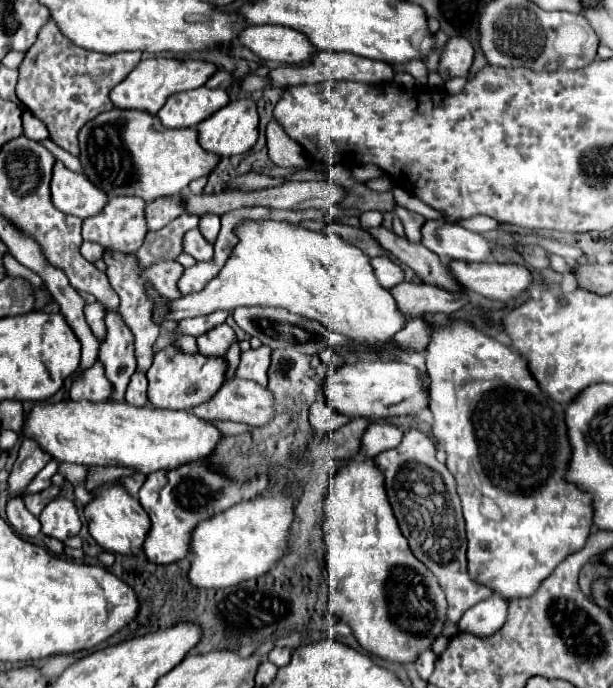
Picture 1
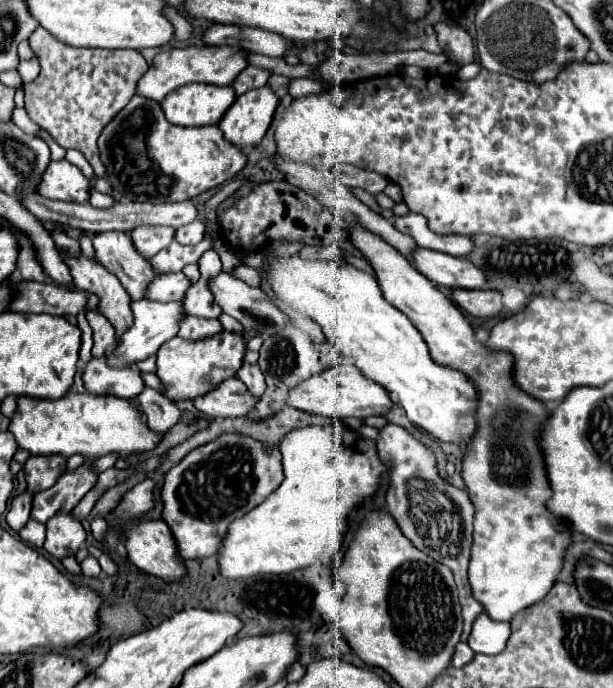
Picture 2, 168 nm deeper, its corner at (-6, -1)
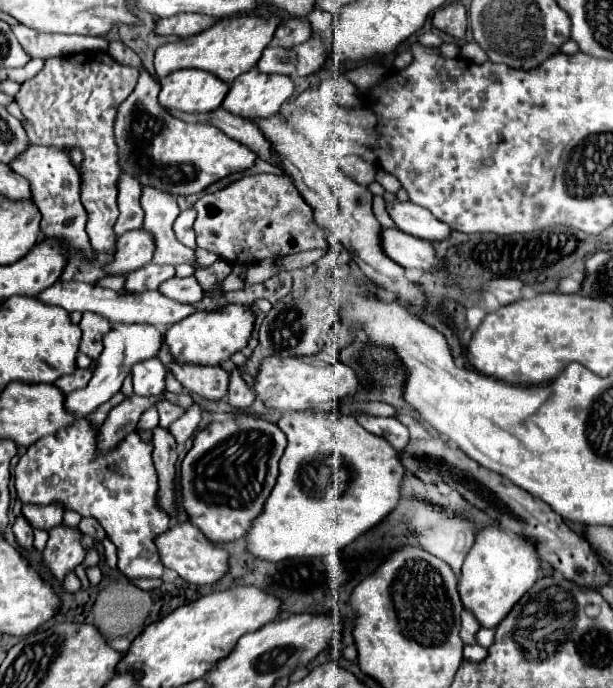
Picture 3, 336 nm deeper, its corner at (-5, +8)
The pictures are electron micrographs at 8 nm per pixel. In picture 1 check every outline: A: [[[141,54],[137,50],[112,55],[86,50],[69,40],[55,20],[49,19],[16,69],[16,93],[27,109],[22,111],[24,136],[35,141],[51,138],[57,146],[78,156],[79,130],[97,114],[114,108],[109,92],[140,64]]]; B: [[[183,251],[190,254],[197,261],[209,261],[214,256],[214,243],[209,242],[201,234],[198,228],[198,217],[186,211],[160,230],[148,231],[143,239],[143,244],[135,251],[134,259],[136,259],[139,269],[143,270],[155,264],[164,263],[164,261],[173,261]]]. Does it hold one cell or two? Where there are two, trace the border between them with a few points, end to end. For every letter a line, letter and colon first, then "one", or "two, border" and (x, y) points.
A: two, border (27, 110), (30, 110), (44, 124), (48, 131), (48, 137)
B: two, border (197, 227), (190, 229), (184, 235), (183, 250)

